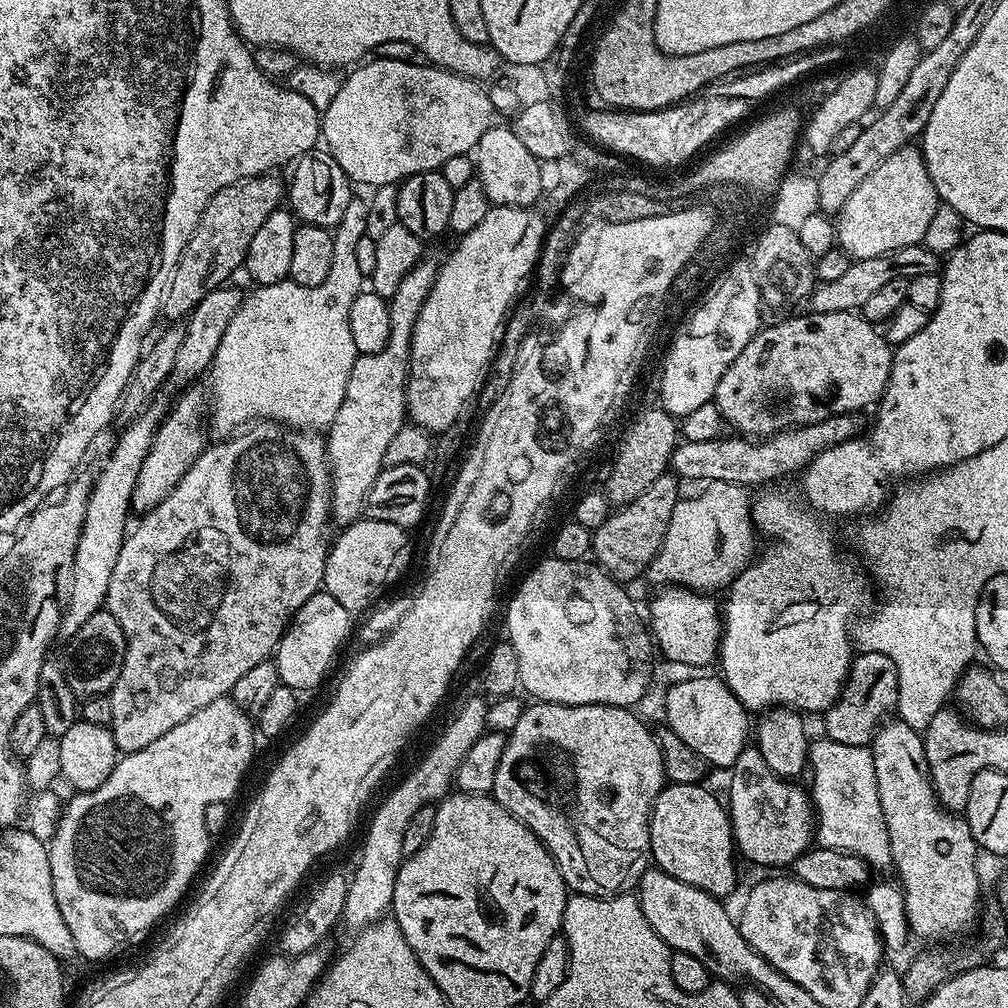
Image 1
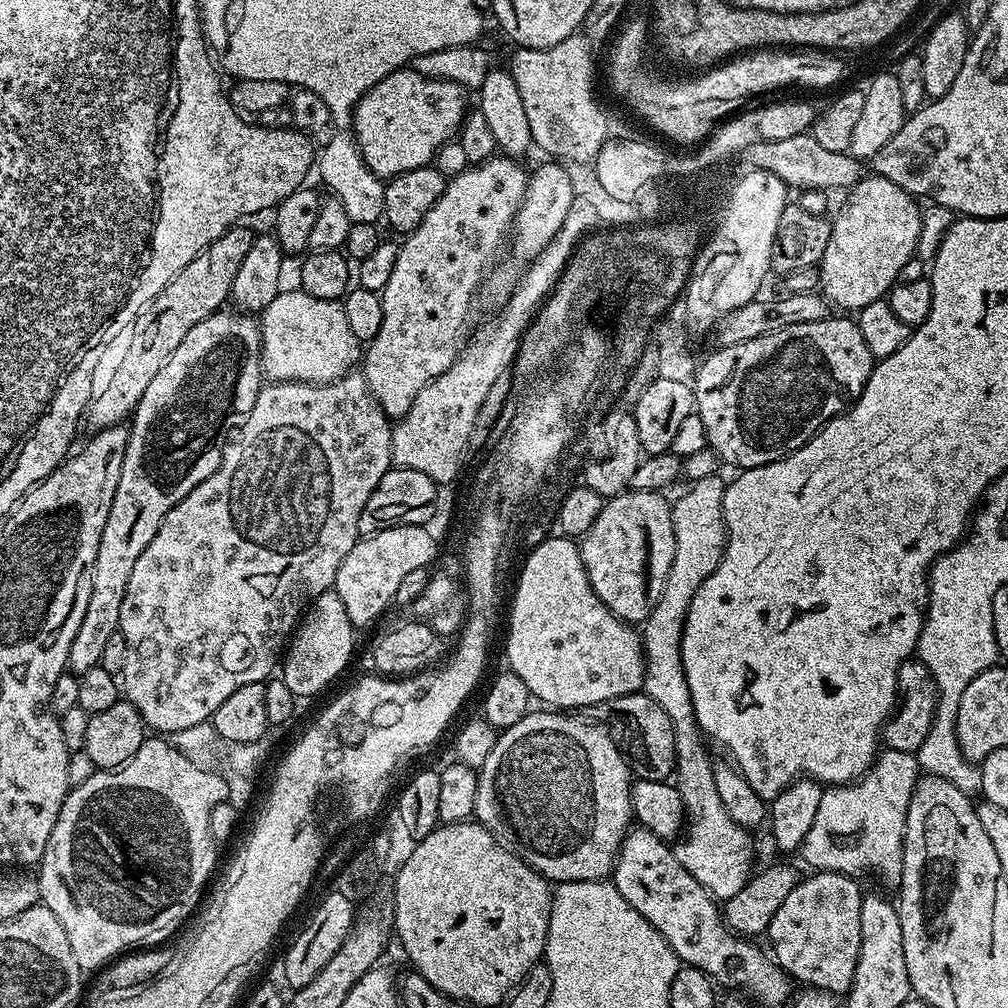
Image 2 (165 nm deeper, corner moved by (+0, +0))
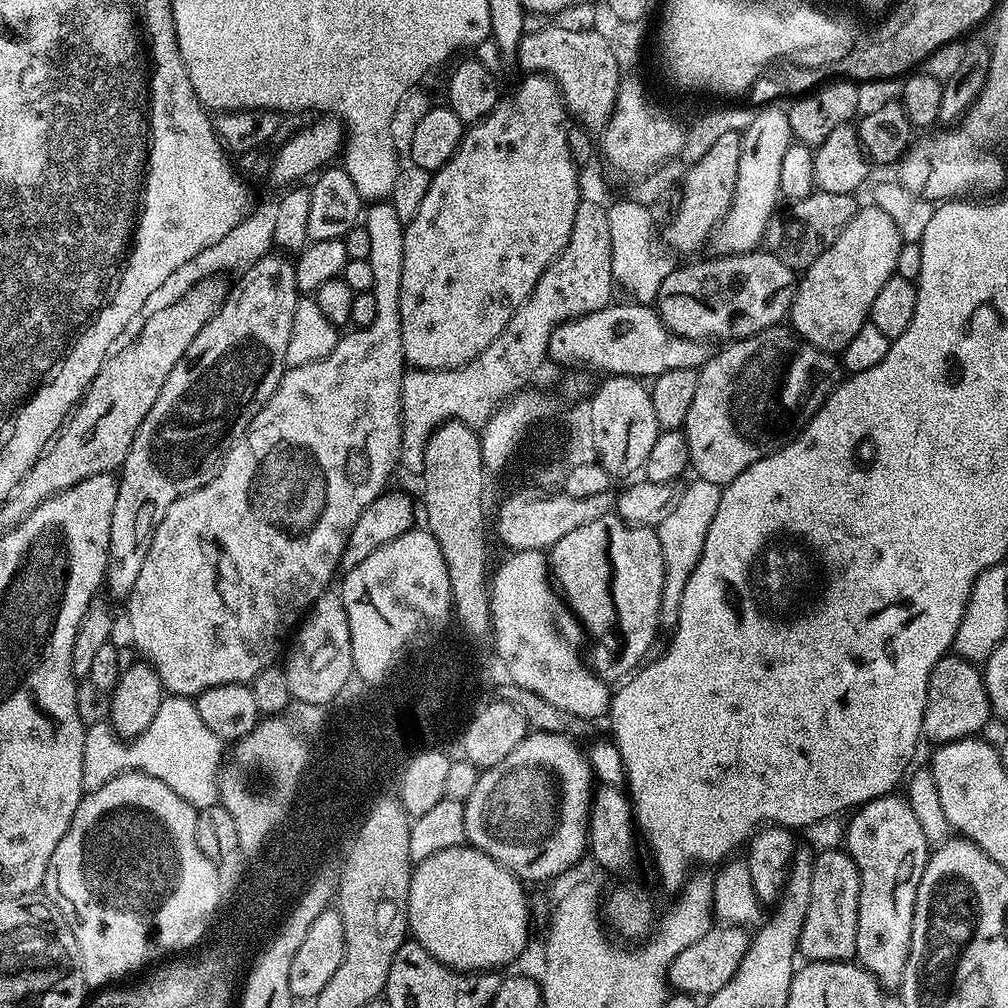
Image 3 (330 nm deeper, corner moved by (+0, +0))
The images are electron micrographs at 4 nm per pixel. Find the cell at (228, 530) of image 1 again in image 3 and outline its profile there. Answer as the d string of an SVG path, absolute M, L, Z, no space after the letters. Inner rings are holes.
M372 202L367 205L366 211L362 216L362 227L366 230L366 234L370 234L370 254L368 261L370 262L370 271L374 274L374 286L371 292L374 294L374 302L378 306L378 314L374 314L374 322L370 322L370 326L365 328L353 327L352 332L348 332L337 339L334 350L330 350L330 354L326 354L326 358L315 360L309 364L303 364L297 368L288 368L284 376L280 379L280 385L276 388L275 394L268 399L268 403L254 417L252 424L248 427L248 431L244 433L244 437L228 452L228 456L224 459L224 465L218 470L218 474L214 478L210 478L210 482L206 482L206 486L202 486L198 490L194 490L185 496L179 496L177 500L170 506L170 510L166 510L166 514L162 518L162 522L156 527L154 538L150 542L150 550L146 554L146 562L142 562L142 571L138 574L138 582L134 582L134 586L130 590L130 594L126 597L128 604L128 628L132 631L131 643L134 645L135 651L152 667L158 674L158 678L162 682L165 693L173 696L187 696L195 698L200 693L210 690L214 686L222 686L223 684L248 684L252 681L259 672L273 667L276 655L285 647L286 641L289 639L290 633L297 627L298 621L308 612L318 597L327 591L332 584L332 575L338 572L340 568L340 559L342 558L342 550L346 550L346 542L350 538L350 534L354 530L354 526L358 522L358 518L362 518L362 514L366 510L366 506L370 506L370 502L374 502L374 498L378 498L381 492L389 487L388 479L392 476L392 471L397 471L398 461L400 458L400 443L402 442L402 422L400 421L400 387L404 381L406 371L406 361L404 351L402 350L402 320L400 318L400 290L402 288L402 262L404 261L404 230L406 225L398 220L397 211L389 202Z

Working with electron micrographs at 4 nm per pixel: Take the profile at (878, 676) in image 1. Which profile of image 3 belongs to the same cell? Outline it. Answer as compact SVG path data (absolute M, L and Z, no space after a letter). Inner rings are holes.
M955 654L944 656L934 666L929 676L926 698L928 705L924 707L922 736L925 741L933 740L936 746L983 733L980 731L987 726L988 719L994 716L981 669L973 661L964 660Z

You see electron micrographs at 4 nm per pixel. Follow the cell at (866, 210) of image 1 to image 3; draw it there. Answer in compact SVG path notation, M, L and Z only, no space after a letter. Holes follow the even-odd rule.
M875 206L861 207L854 214L854 218L850 218L842 234L838 234L834 246L830 246L830 250L826 250L826 254L822 254L818 262L803 269L790 313L792 331L801 336L807 344L821 348L823 352L843 353L846 342L850 342L850 338L854 338L854 334L858 334L858 330L862 330L862 326L869 323L868 311L870 306L874 306L874 297L896 271L901 243L898 228L885 210Z

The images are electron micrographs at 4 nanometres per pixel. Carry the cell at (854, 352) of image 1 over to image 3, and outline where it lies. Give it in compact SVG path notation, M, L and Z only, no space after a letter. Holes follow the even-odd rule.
M788 326L768 328L745 340L725 343L721 348L724 348L721 352L713 351L711 358L698 369L698 390L694 390L694 402L690 402L690 414L686 414L682 431L690 446L691 471L696 471L701 480L723 486L734 482L742 470L787 444L806 427L824 399L840 383L842 368L833 353L807 344Z

